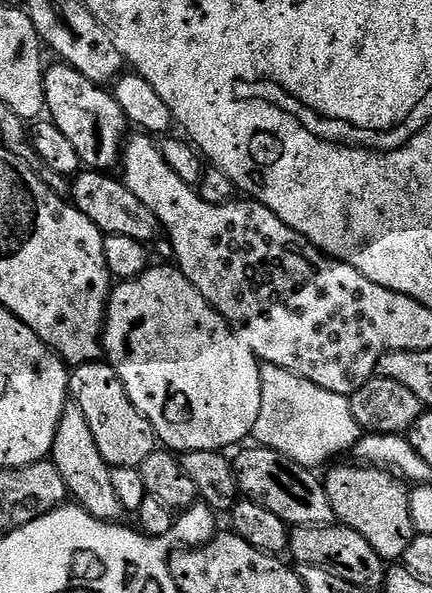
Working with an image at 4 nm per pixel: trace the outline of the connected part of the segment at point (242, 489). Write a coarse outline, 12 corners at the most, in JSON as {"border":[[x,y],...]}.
{"border":[[272,449],[233,457],[239,492],[289,527],[336,524],[322,480]]}

